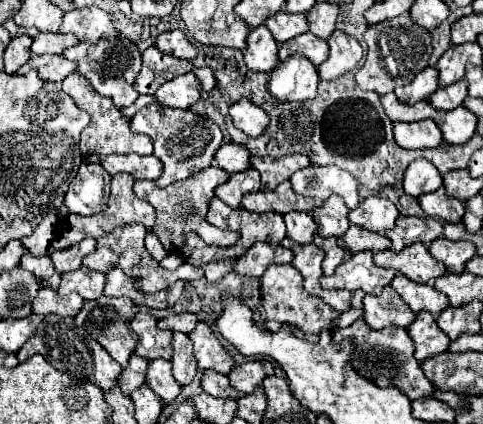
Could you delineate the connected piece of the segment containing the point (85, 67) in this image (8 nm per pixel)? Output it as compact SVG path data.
M122 33L116 39L102 39L98 45L78 43L72 49L66 49L62 55L74 61L78 65L78 73L84 75L100 95L110 97L118 109L130 107L138 99L134 83L136 83L142 59L136 45L130 39L126 39Z

